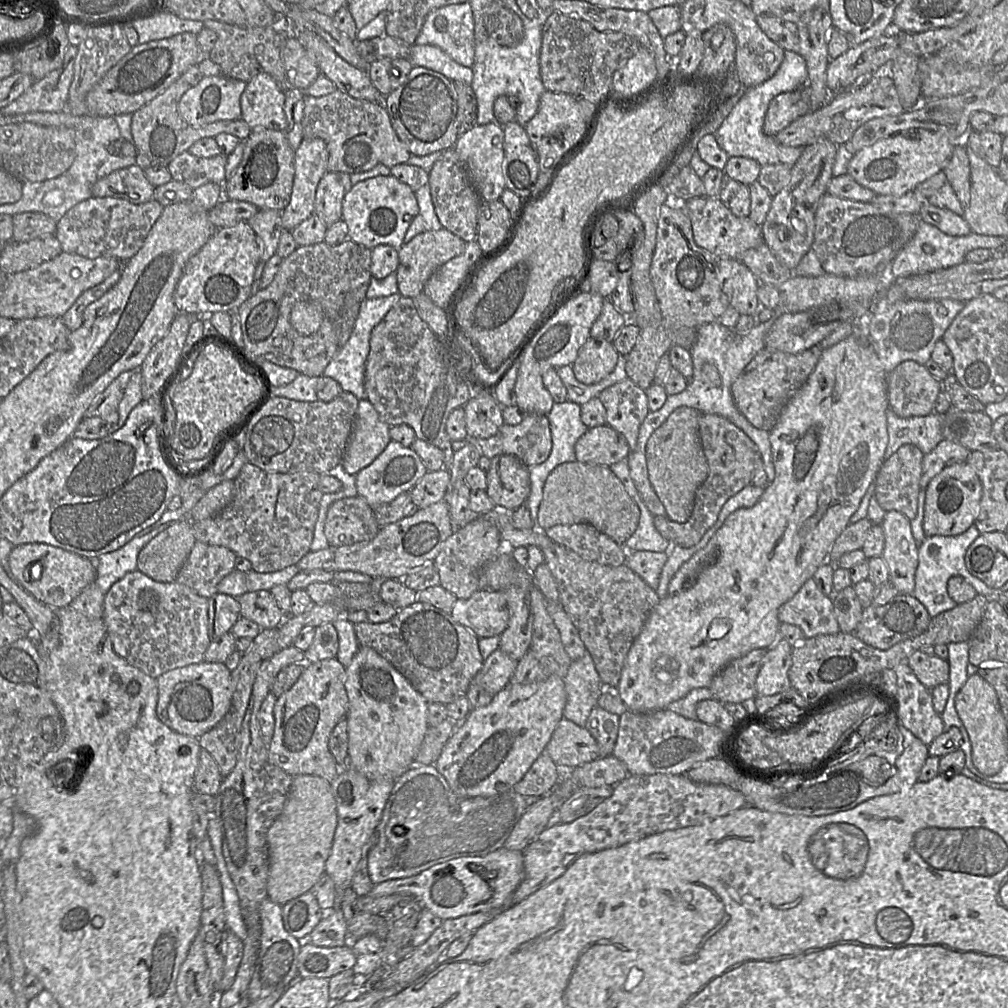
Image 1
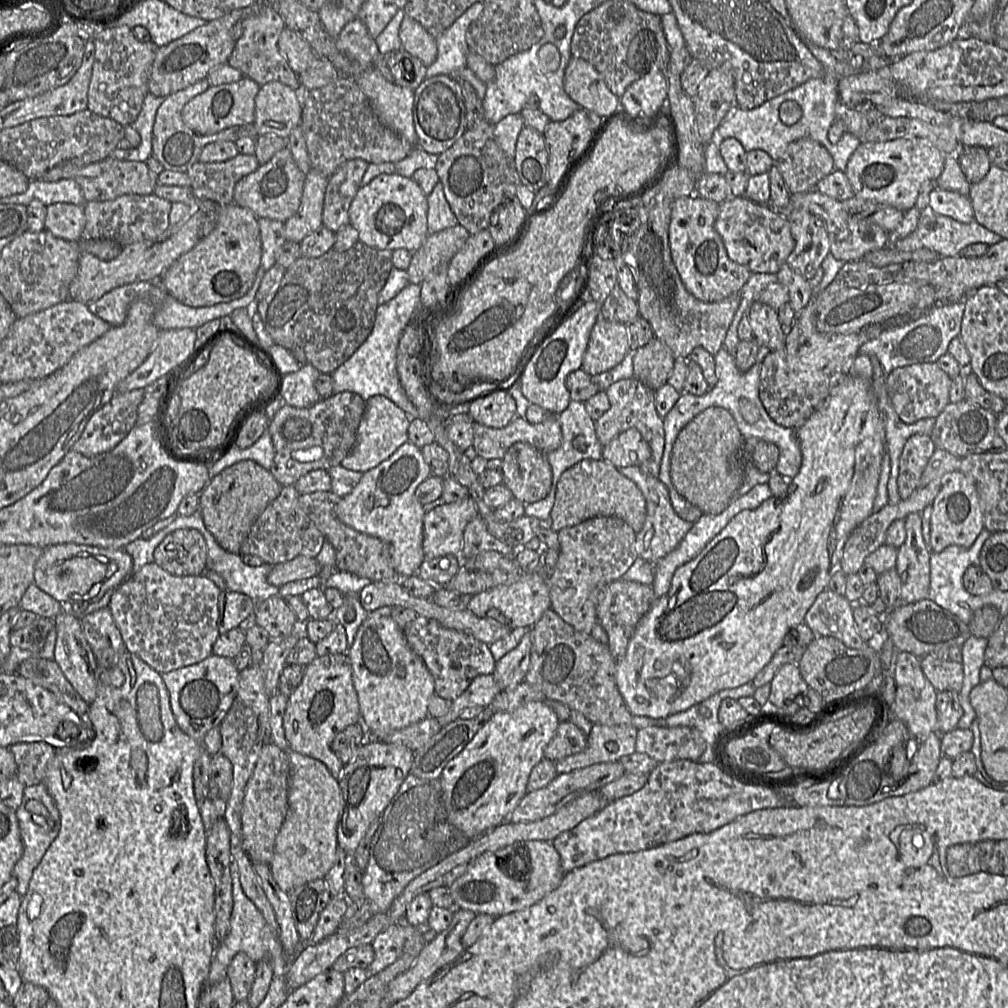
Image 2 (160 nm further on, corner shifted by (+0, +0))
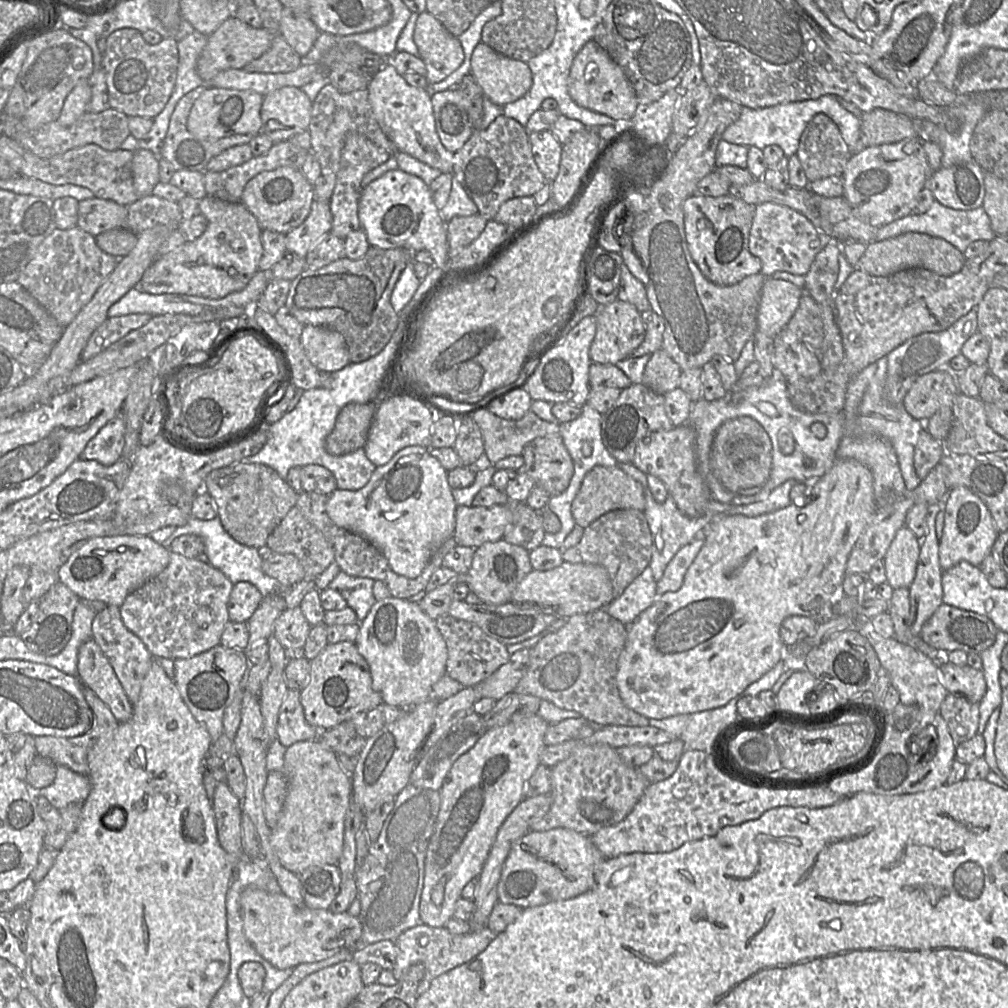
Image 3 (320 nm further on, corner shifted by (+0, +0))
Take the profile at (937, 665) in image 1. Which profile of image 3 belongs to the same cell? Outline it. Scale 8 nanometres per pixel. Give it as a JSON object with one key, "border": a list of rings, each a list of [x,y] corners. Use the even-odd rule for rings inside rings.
{"border":[[[947,661],[940,665],[942,683],[950,694],[964,695],[979,704],[986,694],[986,681],[981,670],[968,665],[957,666]]]}

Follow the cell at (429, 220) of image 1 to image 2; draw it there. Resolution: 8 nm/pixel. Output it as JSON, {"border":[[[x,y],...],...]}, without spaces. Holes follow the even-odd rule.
{"border":[[[439,182],[427,195],[427,228],[429,234],[458,225],[458,220],[446,200],[443,185]]]}

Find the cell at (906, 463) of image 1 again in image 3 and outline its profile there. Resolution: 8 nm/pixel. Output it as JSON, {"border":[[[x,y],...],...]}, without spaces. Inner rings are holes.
{"border":[[[924,428],[918,436],[914,451],[914,468],[921,481],[940,463],[944,453],[943,443]]]}

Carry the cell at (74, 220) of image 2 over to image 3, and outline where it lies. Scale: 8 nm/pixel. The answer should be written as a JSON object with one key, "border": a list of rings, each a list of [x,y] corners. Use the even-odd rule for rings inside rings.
{"border":[[[95,196],[79,201],[77,227],[95,237],[111,229],[125,228],[127,214],[127,206]]]}

